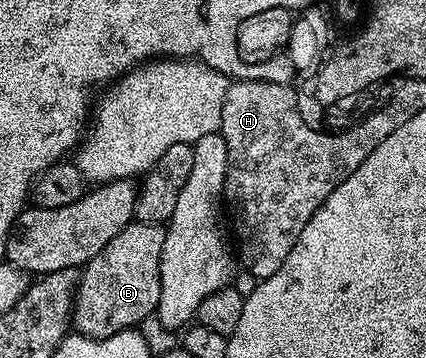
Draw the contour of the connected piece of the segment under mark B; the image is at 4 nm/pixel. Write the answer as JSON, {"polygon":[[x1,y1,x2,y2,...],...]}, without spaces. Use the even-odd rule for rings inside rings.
{"polygon":[[132,221,88,264,83,267,80,283,76,286,76,301,72,304,71,325,88,338,114,336,120,330,139,327,144,318,155,315,160,299,160,261,162,244,166,244,166,229,158,222]]}

